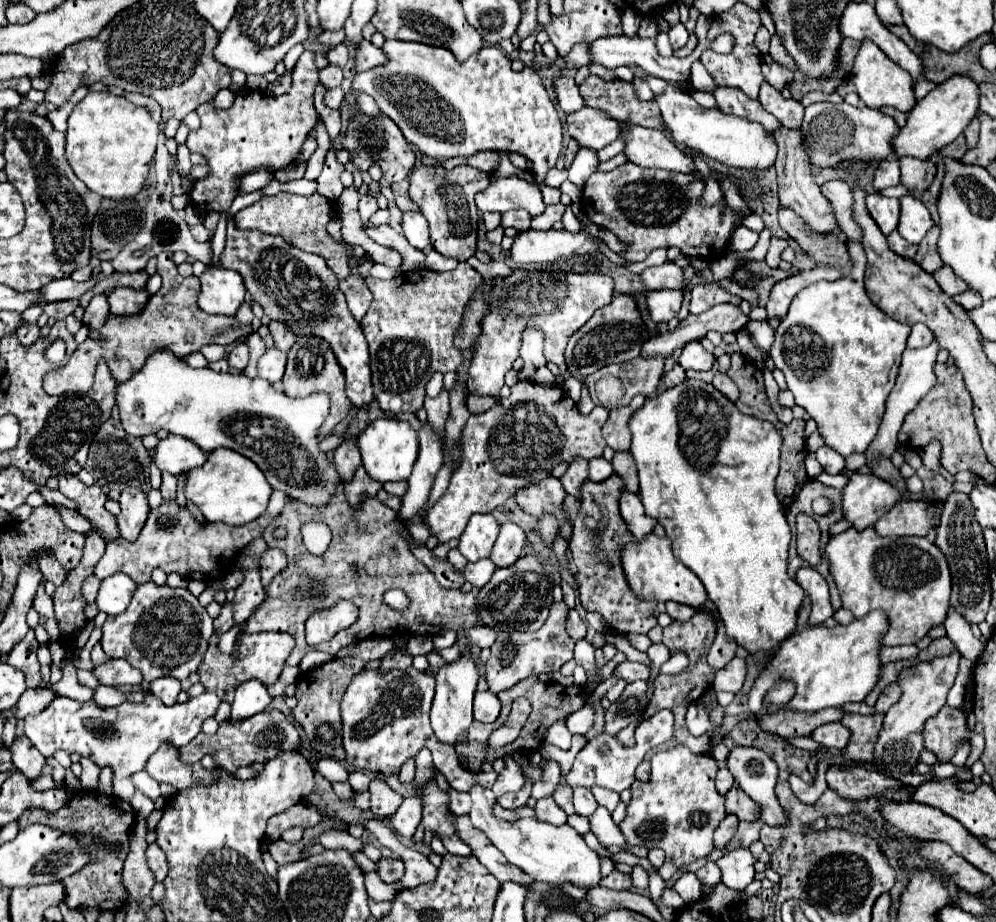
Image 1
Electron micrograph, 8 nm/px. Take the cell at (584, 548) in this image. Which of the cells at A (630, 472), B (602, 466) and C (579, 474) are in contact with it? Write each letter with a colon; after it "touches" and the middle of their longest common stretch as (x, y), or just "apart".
A: touches (620, 479)
B: touches (600, 481)
C: touches (580, 486)

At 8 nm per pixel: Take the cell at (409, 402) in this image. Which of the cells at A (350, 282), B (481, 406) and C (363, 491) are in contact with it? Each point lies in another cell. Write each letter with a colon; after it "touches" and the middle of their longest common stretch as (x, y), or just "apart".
A: touches (371, 296)
B: apart
C: apart

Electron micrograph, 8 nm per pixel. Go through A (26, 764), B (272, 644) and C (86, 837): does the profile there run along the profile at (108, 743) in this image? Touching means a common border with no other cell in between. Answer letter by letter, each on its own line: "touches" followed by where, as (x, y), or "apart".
A: touches (34, 746)
B: touches (215, 694)
C: touches (121, 799)

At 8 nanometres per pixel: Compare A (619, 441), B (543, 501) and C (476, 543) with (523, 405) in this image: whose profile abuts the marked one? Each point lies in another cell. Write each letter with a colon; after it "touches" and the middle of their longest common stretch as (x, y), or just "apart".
A: touches (601, 429)
B: touches (531, 483)
C: touches (470, 518)

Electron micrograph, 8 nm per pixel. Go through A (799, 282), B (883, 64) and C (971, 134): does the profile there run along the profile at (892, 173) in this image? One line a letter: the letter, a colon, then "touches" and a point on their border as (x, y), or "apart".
A: apart
B: apart
C: apart

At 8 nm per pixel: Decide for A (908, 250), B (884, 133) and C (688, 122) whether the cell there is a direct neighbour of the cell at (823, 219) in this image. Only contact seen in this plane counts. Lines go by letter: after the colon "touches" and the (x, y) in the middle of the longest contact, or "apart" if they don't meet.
A: apart
B: touches (804, 146)
C: touches (777, 148)

